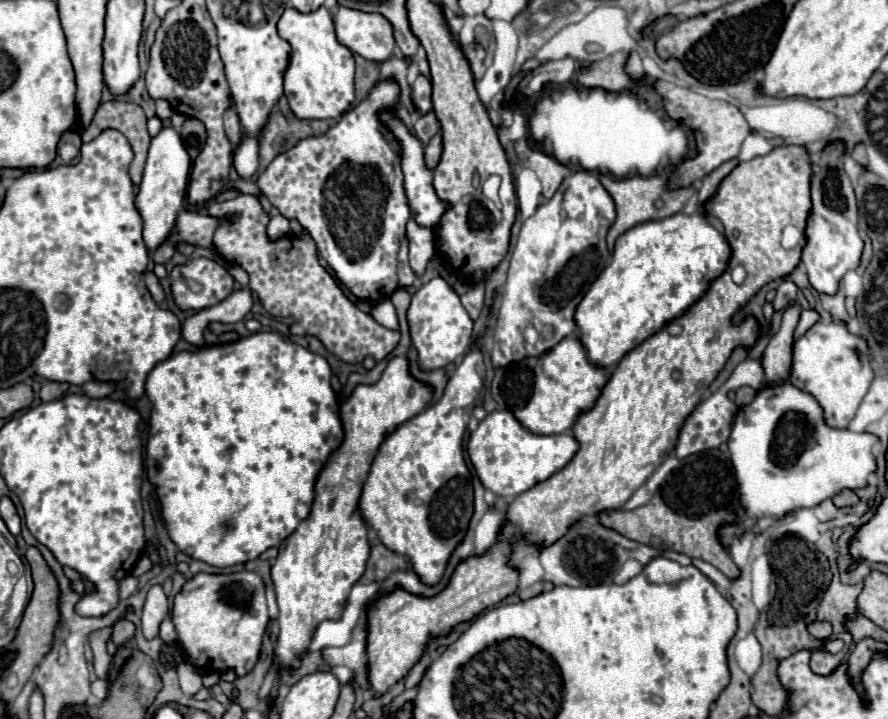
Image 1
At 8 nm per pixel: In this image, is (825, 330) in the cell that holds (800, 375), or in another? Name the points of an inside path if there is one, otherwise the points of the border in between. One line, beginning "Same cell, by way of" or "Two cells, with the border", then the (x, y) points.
Same cell, by way of (834, 340)

